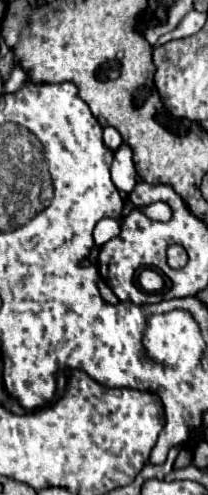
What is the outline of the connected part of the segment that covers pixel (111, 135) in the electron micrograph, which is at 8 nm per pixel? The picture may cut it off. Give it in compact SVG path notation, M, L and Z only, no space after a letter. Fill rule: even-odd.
M105 127L103 129L103 141L105 141L105 147L111 149L111 151L117 151L121 147L121 143L123 143L119 131L113 129L113 127Z

